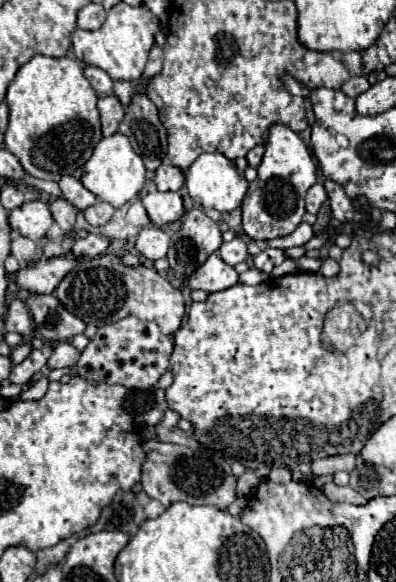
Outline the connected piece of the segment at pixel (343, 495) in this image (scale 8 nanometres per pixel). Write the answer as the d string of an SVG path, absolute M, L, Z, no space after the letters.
M329 482L329 484L323 486L323 492L325 492L325 496L327 496L329 500L333 500L333 502L347 502L347 504L355 504L355 506L361 506L361 504L367 502L367 500L365 500L359 492L355 492L351 486L337 486L337 484Z

